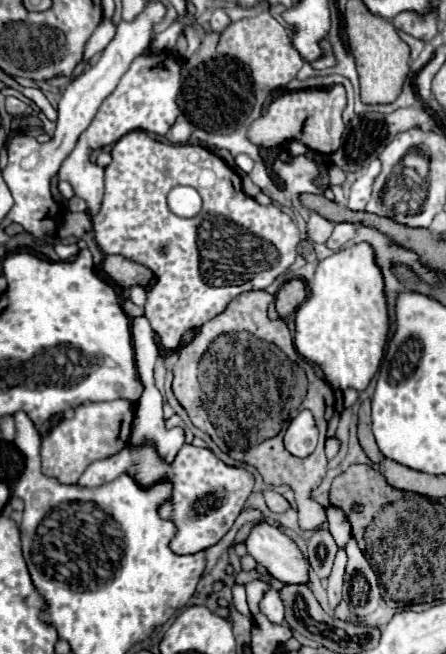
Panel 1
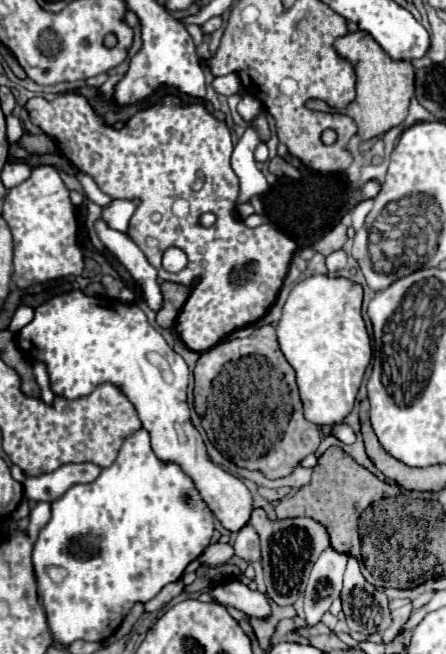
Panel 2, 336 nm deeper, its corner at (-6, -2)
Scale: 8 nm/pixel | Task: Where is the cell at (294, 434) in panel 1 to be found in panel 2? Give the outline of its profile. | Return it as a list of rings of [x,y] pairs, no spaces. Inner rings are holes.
[[[312,275],[290,291],[276,327],[280,349],[296,369],[304,417],[316,425],[344,421],[370,365],[372,345],[362,319],[362,295],[362,285],[352,279]]]

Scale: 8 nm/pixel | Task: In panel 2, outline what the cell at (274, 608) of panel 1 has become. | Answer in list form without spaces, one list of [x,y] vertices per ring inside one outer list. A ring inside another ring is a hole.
[[[226,581],[222,585],[214,585],[210,589],[210,595],[230,607],[240,609],[248,617],[256,619],[268,619],[272,609],[270,609],[270,599],[260,593],[260,591],[250,591],[242,581]]]

